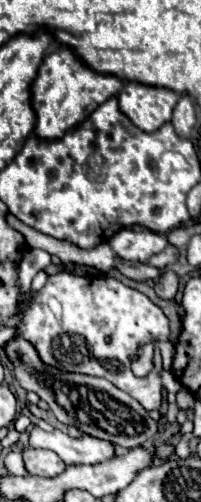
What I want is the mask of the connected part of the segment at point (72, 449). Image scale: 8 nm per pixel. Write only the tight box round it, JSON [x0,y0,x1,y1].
[30,426,114,466]

